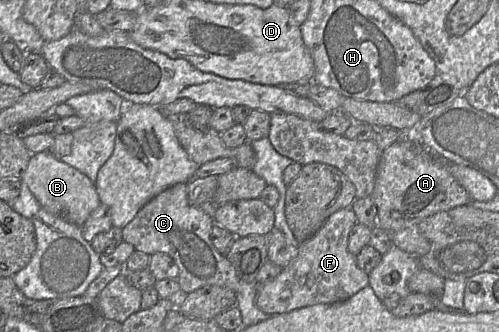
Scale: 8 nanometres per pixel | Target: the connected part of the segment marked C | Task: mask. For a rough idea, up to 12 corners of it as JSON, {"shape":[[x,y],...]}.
{"shape":[[187,183],[146,203],[122,228],[148,255],[169,254],[183,294],[240,278],[211,240],[214,220]]}

